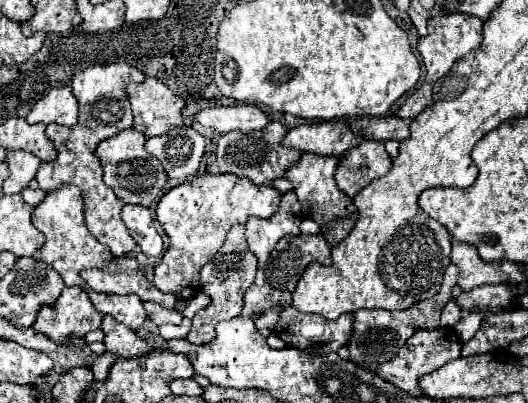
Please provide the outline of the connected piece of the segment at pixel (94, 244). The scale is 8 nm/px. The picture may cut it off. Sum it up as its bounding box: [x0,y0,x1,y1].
[33,185,113,287]

